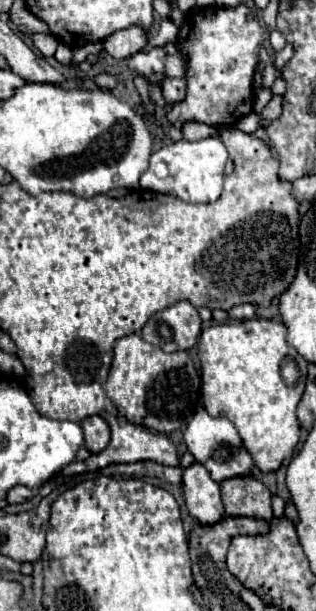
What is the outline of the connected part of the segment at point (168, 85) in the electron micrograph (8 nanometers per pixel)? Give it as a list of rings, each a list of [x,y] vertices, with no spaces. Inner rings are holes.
[[[166,78],[162,84],[162,94],[164,94],[168,106],[172,106],[174,102],[182,102],[182,98],[186,98],[186,80],[184,78]]]

